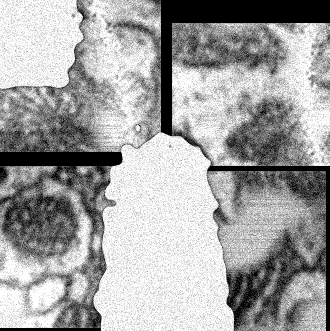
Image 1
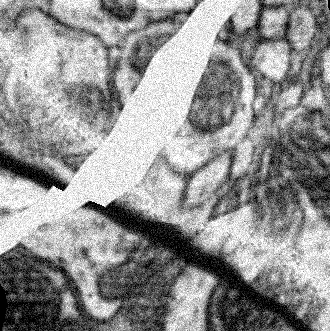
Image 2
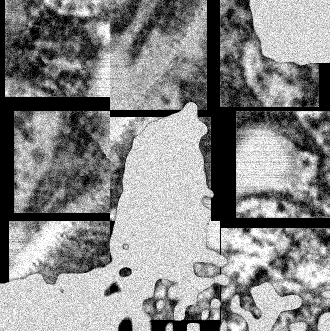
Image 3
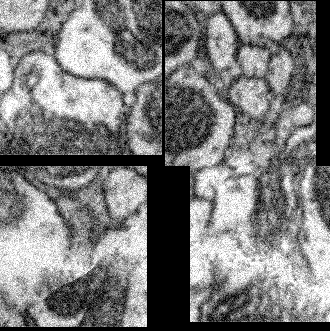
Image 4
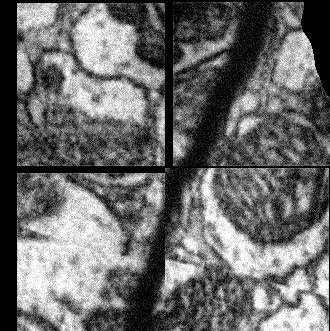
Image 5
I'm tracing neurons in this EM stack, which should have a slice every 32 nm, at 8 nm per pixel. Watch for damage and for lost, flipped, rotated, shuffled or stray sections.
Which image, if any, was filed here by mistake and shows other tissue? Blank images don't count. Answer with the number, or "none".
3

